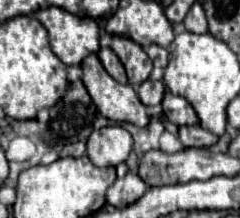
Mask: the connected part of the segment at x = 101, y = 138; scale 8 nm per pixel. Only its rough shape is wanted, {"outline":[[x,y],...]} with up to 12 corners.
{"outline":[[123,126],[95,130],[87,156],[97,166],[127,160],[133,138]]}

